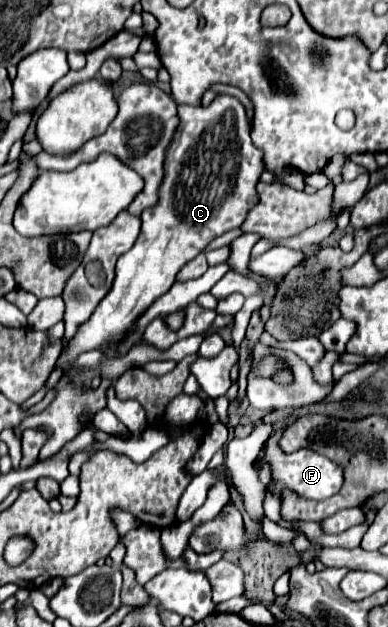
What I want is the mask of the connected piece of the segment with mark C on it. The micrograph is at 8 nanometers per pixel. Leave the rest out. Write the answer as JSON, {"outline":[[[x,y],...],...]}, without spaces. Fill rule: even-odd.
{"outline":[[[220,94],[204,108],[178,106],[178,118],[180,124],[166,150],[166,174],[158,188],[158,202],[142,212],[142,232],[134,248],[120,256],[114,288],[62,352],[58,364],[64,368],[78,352],[116,346],[136,318],[170,290],[182,266],[204,252],[216,236],[240,226],[250,208],[258,204],[256,184],[266,170],[264,154],[250,140],[250,124],[240,100]],[[186,180],[196,180],[198,192],[188,192]]]}

